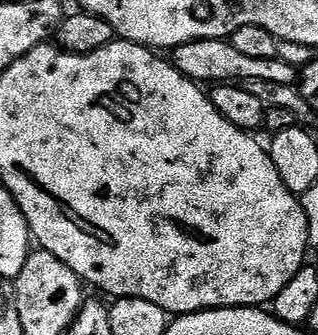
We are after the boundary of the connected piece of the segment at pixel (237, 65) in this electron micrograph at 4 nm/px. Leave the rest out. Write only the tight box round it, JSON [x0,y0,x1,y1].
[172,38,300,86]

